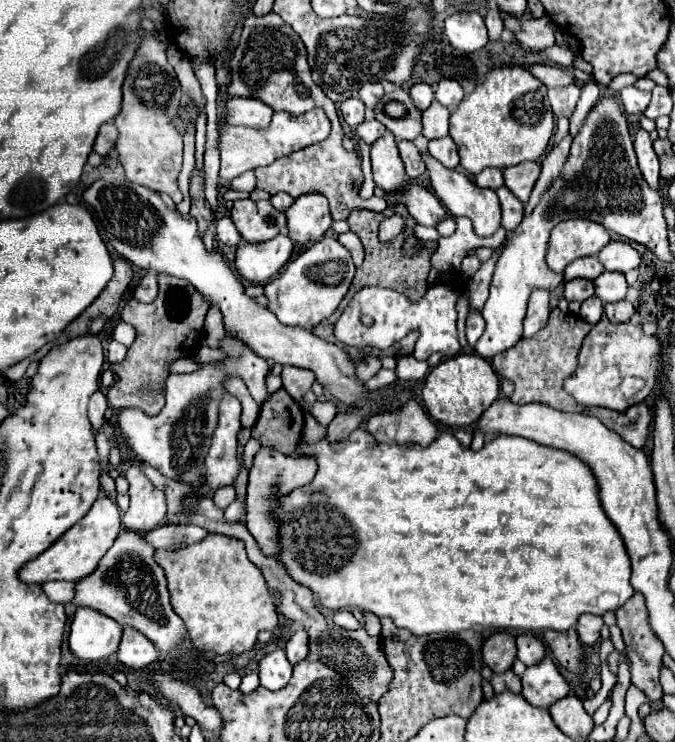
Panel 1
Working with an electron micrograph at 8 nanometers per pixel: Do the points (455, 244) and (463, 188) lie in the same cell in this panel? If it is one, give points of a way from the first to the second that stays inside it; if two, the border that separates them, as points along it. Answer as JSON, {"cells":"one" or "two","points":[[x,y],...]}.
{"cells":"two","points":[[455,217],[469,218],[469,220],[471,220],[471,222],[473,223],[473,228],[475,229],[475,232],[482,237],[492,236],[501,227]]}

